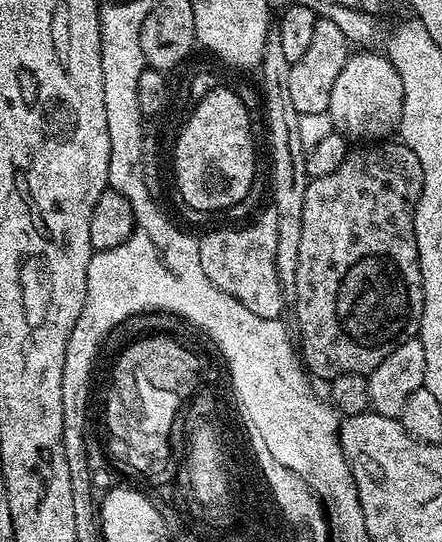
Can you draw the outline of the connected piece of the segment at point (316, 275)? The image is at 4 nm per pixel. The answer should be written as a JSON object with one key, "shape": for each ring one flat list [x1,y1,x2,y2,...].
{"shape":[[396,139,365,145,368,145,365,149,353,148,342,163,342,167,338,167,338,171,330,171,330,175,311,178,305,191,305,203,302,206,302,244,298,254,294,304,296,304,296,325,300,328,298,353,307,372,313,378,331,379,347,373,369,375,404,340,415,338,420,332,420,320,424,310,424,284,422,283,414,219,416,218,416,204,422,195,422,187,424,186,422,163,418,163,418,155,414,155,414,151,410,151,410,147,406,147]]}

